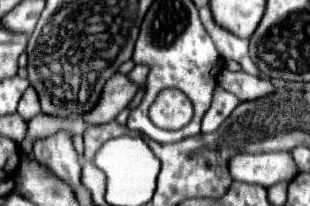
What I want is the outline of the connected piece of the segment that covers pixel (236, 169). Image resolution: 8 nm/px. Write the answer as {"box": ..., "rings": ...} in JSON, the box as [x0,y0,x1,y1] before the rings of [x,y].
{"box":[230,152,294,188],"rings":[[[290,152],[238,154],[230,160],[232,180],[260,184],[264,188],[294,178],[294,160]]]}

